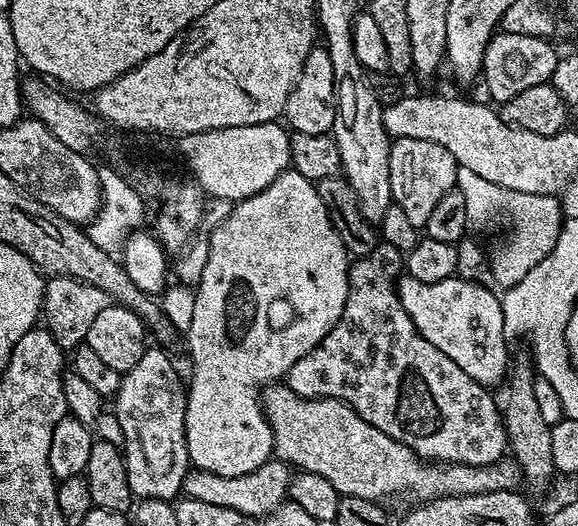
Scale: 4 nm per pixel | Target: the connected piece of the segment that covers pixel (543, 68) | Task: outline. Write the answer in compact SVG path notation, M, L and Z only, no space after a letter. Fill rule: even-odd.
M497 31L484 51L482 81L497 105L510 102L514 94L530 90L530 86L549 83L556 69L558 51L551 39L542 36L527 36L521 32Z

